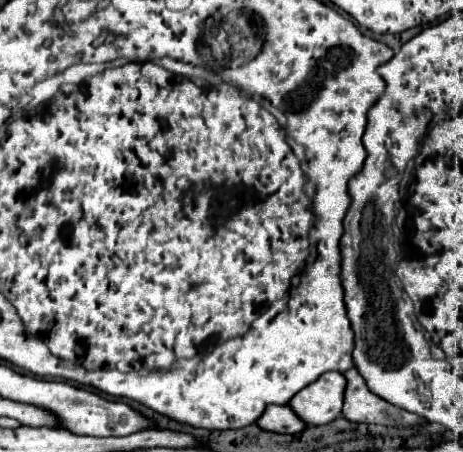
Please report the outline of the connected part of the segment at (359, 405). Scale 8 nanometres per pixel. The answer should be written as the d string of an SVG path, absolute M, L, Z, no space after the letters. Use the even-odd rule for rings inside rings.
M351 368L343 372L347 380L345 388L345 402L343 402L343 418L351 422L369 422L369 424L383 424L383 426L415 426L421 424L423 420L417 414L411 414L403 408L397 408L373 392L369 392L363 376Z

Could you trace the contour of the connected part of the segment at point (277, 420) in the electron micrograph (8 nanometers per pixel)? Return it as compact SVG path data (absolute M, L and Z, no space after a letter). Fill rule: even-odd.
M267 406L263 416L257 420L257 426L277 434L297 434L305 428L305 424L295 412L291 412L289 406Z

